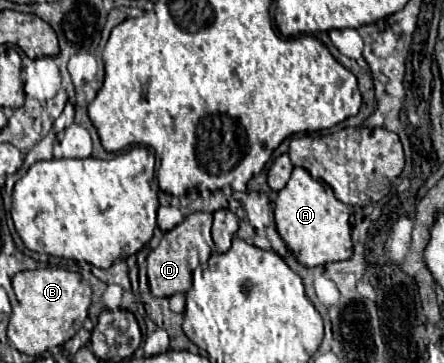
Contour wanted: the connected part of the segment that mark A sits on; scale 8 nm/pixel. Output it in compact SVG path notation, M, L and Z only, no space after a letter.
M293 168L287 186L277 194L275 222L279 236L303 266L323 266L353 256L349 206L337 200L327 184L311 178L303 168Z

